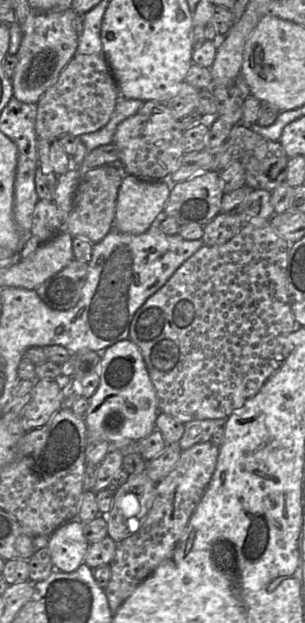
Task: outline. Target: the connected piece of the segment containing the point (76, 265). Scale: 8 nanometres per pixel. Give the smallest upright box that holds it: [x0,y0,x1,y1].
[34,259,88,311]

